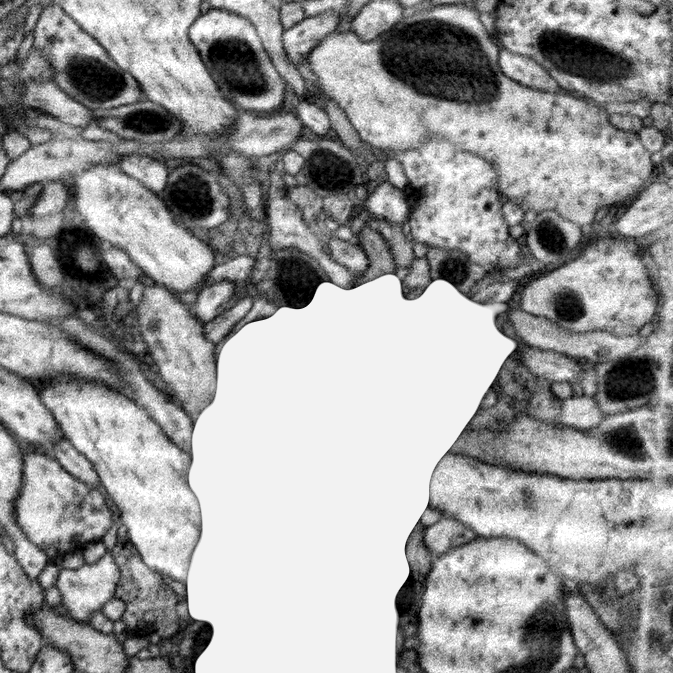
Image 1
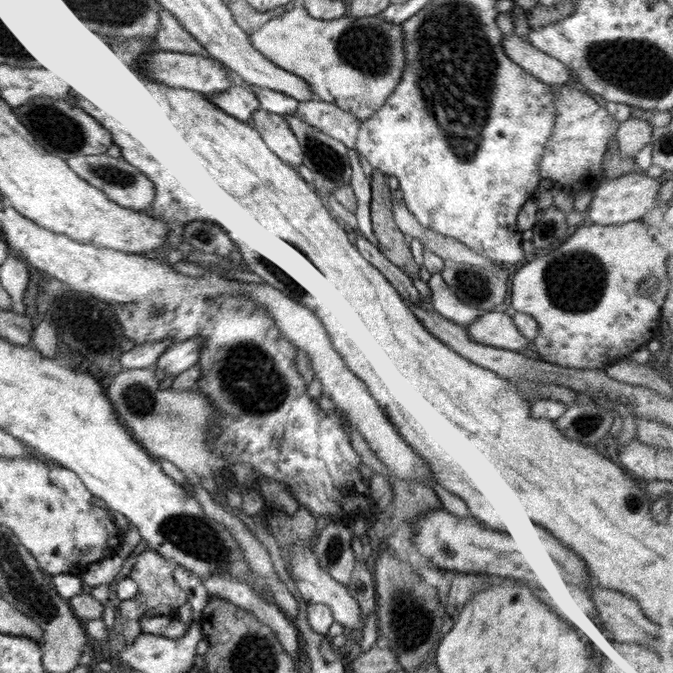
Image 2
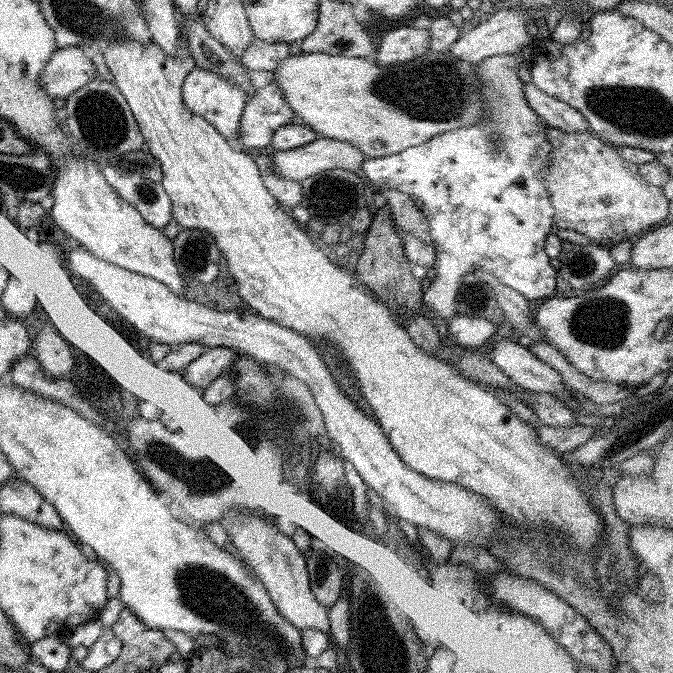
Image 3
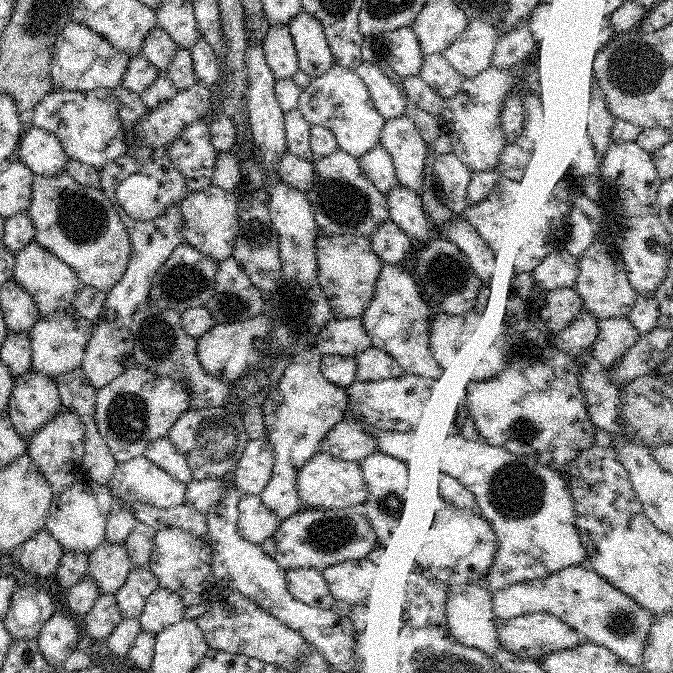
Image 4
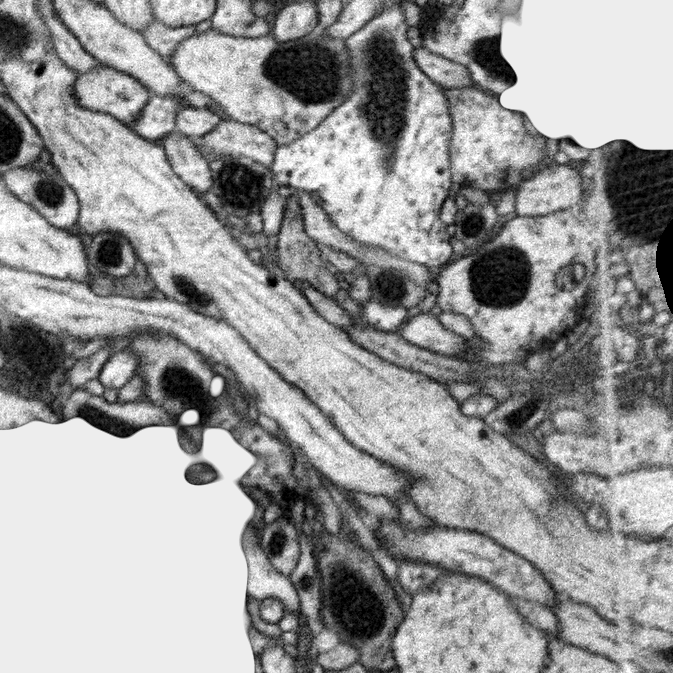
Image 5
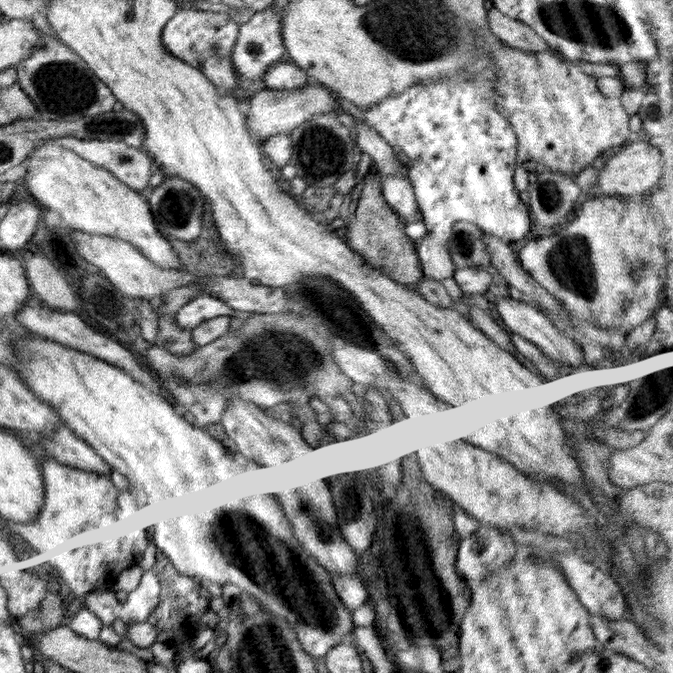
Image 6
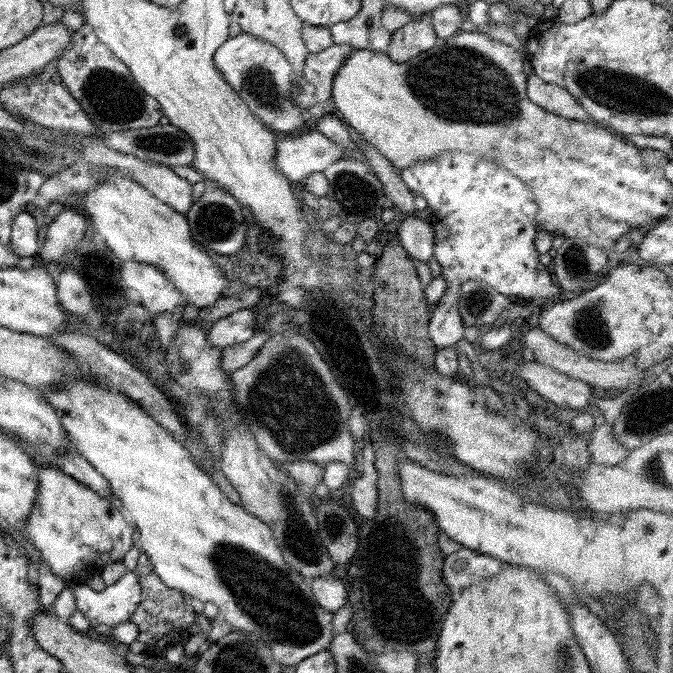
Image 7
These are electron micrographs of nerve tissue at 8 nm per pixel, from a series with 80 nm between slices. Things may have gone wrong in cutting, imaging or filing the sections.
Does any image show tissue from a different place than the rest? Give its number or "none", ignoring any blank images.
4

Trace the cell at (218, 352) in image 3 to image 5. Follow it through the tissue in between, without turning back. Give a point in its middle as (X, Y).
(120, 368)

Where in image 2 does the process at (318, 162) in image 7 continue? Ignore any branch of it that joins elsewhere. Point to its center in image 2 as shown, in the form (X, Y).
(330, 120)

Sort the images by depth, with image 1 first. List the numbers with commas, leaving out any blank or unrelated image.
1, 7, 6, 3, 5, 2

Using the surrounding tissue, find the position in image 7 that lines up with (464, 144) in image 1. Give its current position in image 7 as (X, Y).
(491, 170)

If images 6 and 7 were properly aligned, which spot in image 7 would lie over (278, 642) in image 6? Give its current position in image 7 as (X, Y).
(254, 657)

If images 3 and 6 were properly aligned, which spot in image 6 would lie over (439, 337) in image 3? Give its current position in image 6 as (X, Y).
(441, 286)

